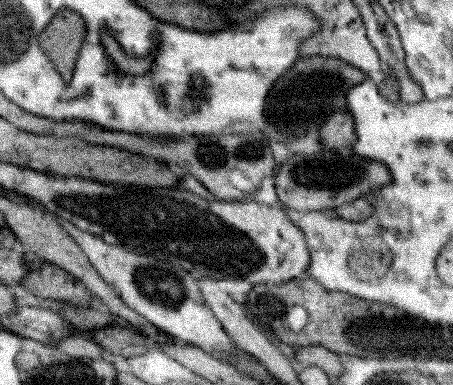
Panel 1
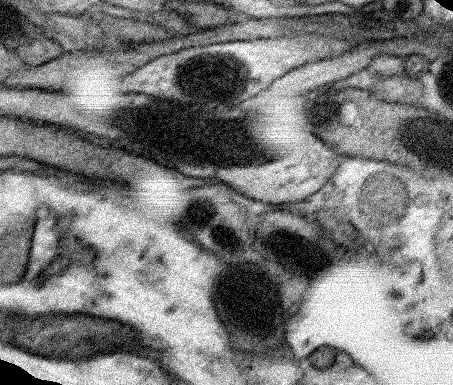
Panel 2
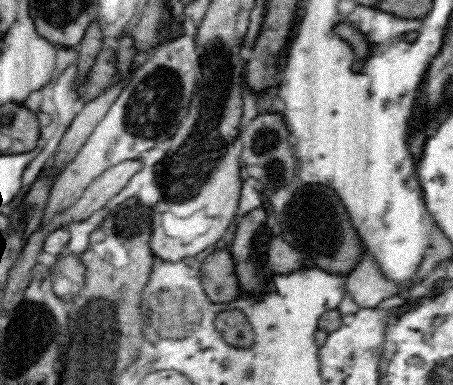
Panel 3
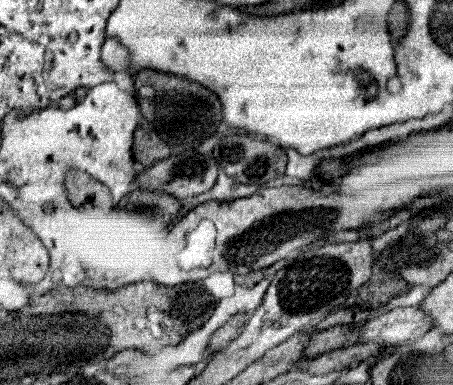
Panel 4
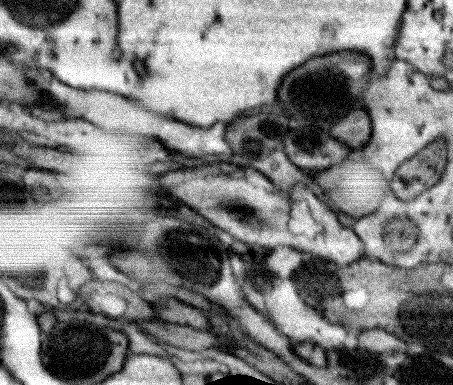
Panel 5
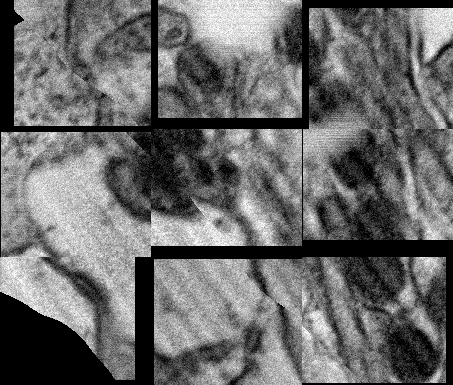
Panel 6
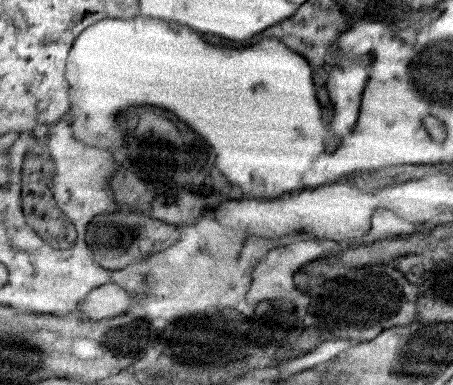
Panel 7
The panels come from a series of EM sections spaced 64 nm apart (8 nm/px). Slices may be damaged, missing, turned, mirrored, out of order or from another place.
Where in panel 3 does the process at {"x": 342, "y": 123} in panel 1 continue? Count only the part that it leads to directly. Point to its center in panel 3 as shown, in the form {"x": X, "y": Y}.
{"x": 280, "y": 258}

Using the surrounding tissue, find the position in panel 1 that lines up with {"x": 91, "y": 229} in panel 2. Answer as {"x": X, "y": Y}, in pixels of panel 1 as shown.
{"x": 124, "y": 98}

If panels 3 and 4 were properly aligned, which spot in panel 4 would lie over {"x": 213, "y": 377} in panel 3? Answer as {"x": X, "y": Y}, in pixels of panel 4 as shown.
{"x": 40, "y": 216}

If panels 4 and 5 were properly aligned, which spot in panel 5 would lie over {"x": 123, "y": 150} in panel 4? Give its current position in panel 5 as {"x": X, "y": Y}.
{"x": 384, "y": 127}

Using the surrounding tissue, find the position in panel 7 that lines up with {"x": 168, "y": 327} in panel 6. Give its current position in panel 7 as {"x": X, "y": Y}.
{"x": 280, "y": 78}

